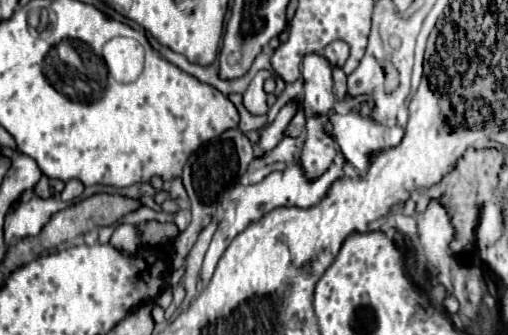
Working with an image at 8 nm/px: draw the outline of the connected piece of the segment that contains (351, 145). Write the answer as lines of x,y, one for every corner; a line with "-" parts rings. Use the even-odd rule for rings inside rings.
365,113
349,115
329,115
331,135
339,143
345,159
361,173
367,173
375,153
391,149
401,143
405,131
401,127
383,127
371,121

